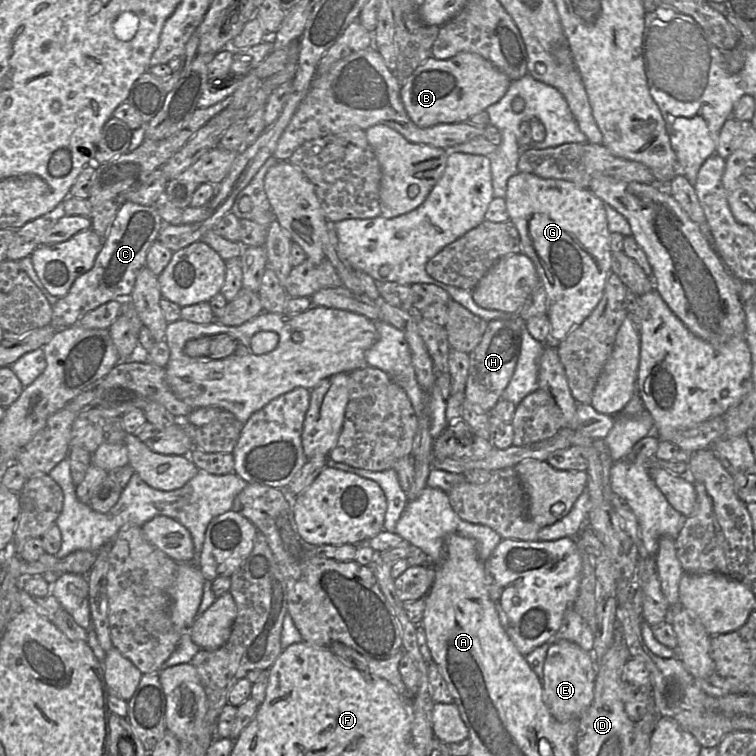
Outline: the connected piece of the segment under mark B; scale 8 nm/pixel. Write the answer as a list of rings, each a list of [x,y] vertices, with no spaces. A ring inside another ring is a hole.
[[[460,52],[445,60],[430,56],[402,82],[400,98],[412,122],[426,128],[439,123],[468,121],[473,115],[499,101],[511,82],[490,61],[475,53]]]

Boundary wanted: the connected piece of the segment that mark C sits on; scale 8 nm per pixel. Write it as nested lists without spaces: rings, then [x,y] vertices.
[[[124,202],[115,216],[93,267],[80,275],[69,292],[53,305],[51,325],[57,330],[68,328],[77,324],[85,314],[106,302],[128,299],[134,289],[139,271],[146,266],[148,250],[157,240],[162,227],[163,219],[156,205]]]

